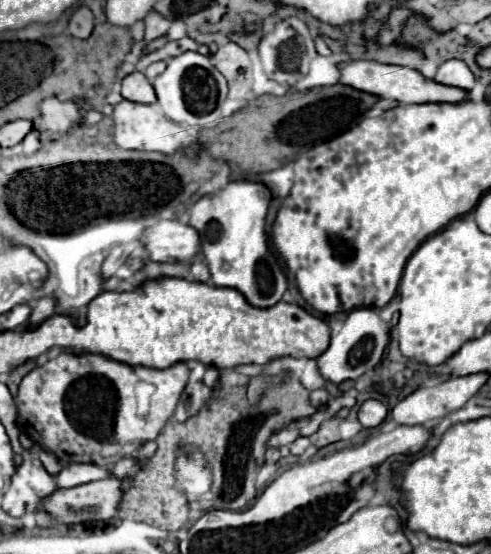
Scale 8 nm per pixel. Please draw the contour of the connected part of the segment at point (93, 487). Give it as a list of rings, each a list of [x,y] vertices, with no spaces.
[[[107,478],[107,480],[79,484],[79,486],[73,486],[73,488],[59,488],[59,490],[55,490],[51,496],[47,496],[41,502],[41,510],[47,512],[51,518],[61,520],[63,524],[107,522],[107,520],[111,520],[117,514],[121,498],[123,498],[121,482],[115,480],[115,478]]]

